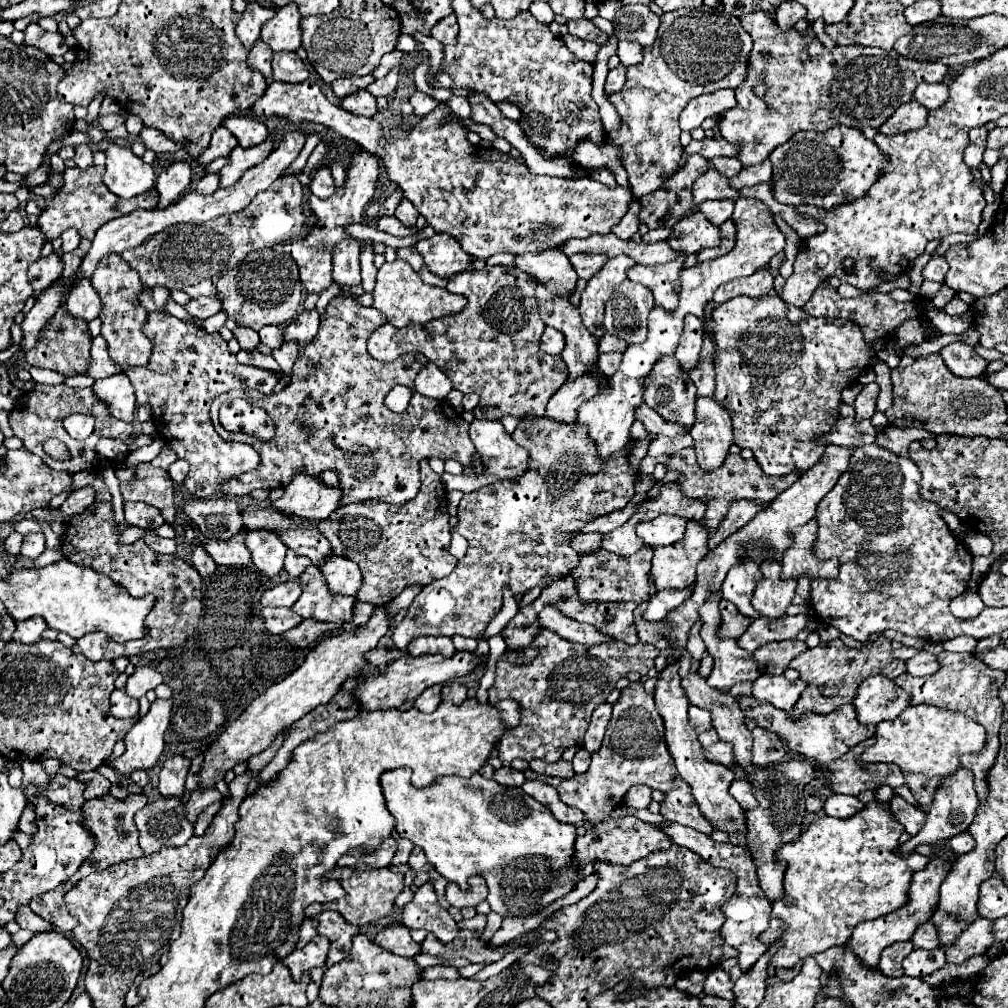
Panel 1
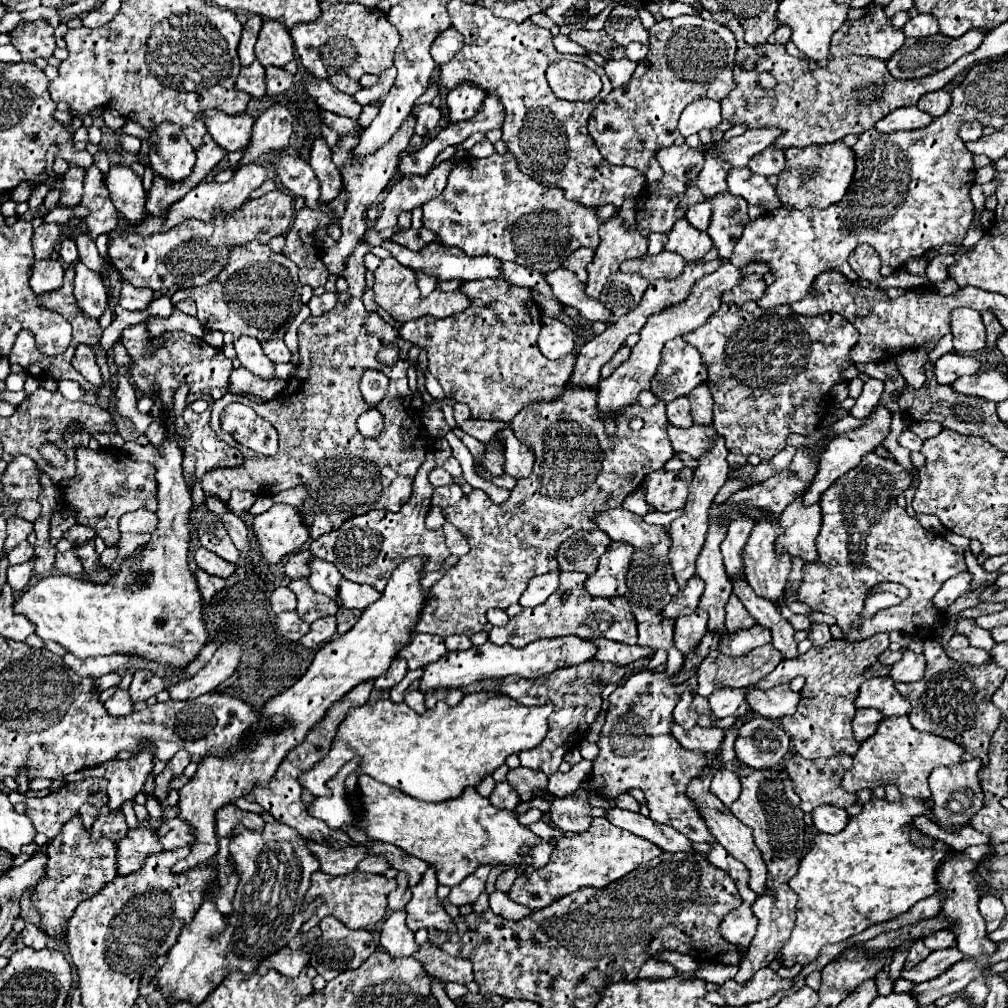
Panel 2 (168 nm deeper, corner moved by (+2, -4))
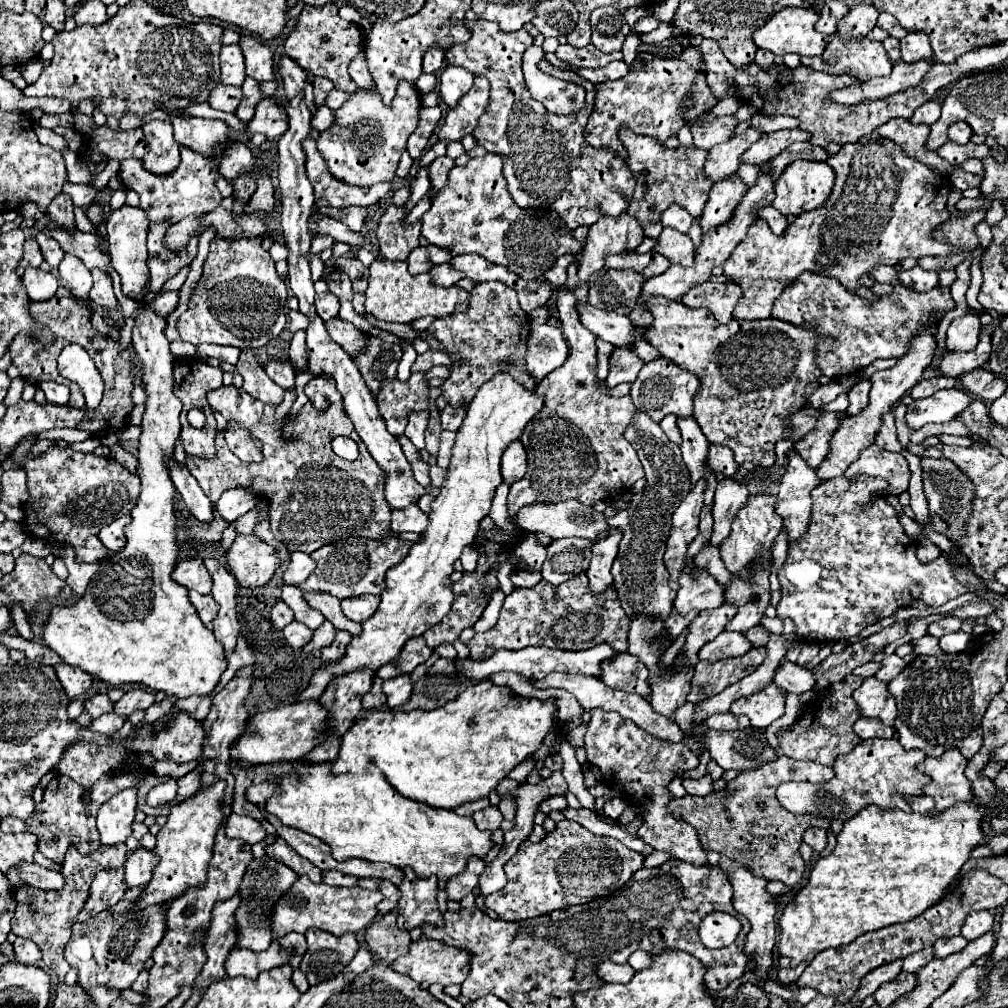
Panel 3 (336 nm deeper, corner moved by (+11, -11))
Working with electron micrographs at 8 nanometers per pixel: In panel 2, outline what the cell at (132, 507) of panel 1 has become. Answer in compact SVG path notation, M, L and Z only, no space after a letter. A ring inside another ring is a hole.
M136 510L124 514L118 522L120 532L138 532L138 534L152 534L158 526L158 518L150 510Z

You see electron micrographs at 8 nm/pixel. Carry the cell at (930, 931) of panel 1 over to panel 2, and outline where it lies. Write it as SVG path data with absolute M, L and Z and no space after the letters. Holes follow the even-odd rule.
M940 930L936 934L930 934L924 938L924 944L932 950L944 950L944 948L950 948L954 946L954 932L950 930Z

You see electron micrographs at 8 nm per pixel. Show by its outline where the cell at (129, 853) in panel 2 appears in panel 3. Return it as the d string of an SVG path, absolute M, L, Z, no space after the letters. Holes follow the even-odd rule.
M125 867L119 869L103 869L95 875L91 883L91 895L85 903L85 907L79 911L79 917L75 921L85 921L103 911L105 907L115 905L123 893L125 893Z

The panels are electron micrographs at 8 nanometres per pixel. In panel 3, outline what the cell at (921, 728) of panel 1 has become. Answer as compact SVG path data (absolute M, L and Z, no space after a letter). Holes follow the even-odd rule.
M867 739L861 741L851 753L839 755L835 759L835 777L823 785L809 785L809 783L785 783L777 789L779 803L791 813L811 813L821 815L827 819L841 819L847 821L857 811L869 803L887 807L899 805L901 793L905 795L921 795L921 787L929 783L929 775L919 771L919 763L925 761L925 753L921 749L903 749L897 739Z

